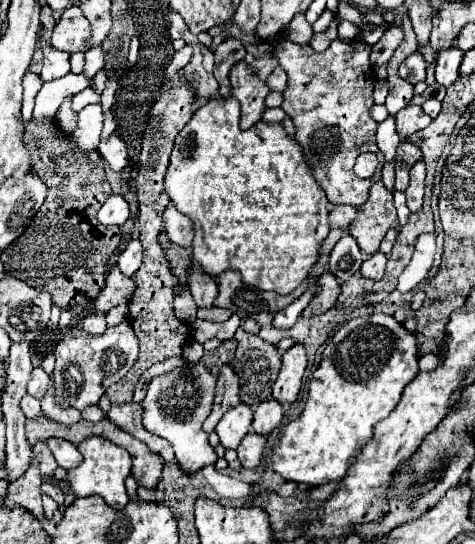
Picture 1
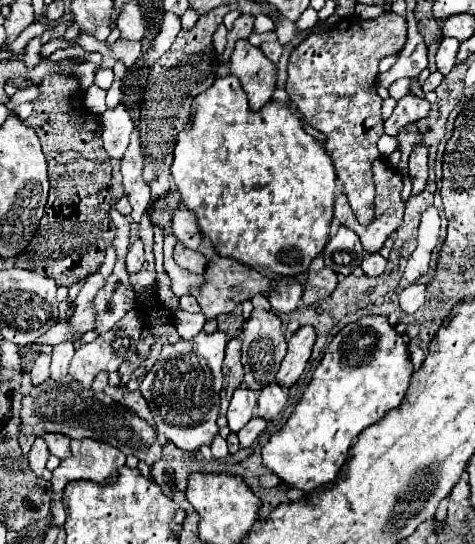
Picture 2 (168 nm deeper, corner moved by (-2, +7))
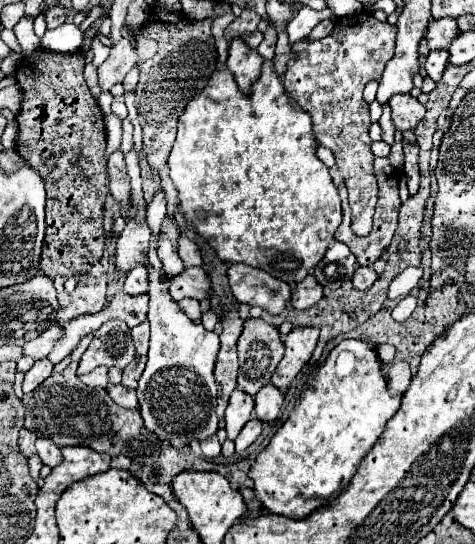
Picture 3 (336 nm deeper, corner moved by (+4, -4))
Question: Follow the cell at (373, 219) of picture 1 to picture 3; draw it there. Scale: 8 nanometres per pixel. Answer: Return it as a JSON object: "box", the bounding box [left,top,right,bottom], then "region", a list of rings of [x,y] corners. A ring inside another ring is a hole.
{"box":[336,158,400,266],"region":[[[376,158],[374,160],[374,176],[378,180],[378,206],[376,206],[376,214],[374,214],[374,228],[372,232],[366,236],[366,238],[360,238],[356,236],[352,230],[350,230],[350,208],[348,208],[348,198],[346,198],[346,188],[344,184],[338,186],[338,192],[340,192],[340,198],[342,198],[342,224],[338,226],[336,230],[336,240],[348,244],[348,248],[352,250],[352,254],[356,256],[358,264],[360,266],[370,266],[374,264],[380,254],[390,246],[390,240],[394,236],[394,230],[396,230],[396,220],[398,220],[398,210],[400,210],[400,198],[398,198],[398,176],[396,176],[396,170],[390,166],[388,158]]]}

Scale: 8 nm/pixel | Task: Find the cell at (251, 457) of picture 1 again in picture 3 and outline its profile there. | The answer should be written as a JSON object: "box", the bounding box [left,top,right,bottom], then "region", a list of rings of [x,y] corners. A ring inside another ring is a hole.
{"box":[234,418,262,454],"region":[[[252,418],[250,422],[246,422],[246,426],[242,428],[242,432],[240,432],[238,438],[234,440],[234,444],[236,444],[236,454],[242,454],[242,452],[260,436],[260,432],[262,432],[262,422],[260,422],[260,420]]]}

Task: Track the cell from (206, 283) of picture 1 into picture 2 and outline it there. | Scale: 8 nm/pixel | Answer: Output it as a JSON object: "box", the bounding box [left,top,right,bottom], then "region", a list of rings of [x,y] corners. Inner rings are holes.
{"box":[174,243,208,275],"region":[[[176,243],[176,247],[174,247],[174,259],[176,259],[176,263],[178,263],[182,269],[188,269],[188,271],[200,273],[200,275],[204,273],[206,263],[208,263],[202,253],[192,251],[192,249],[184,247],[182,243]]]}

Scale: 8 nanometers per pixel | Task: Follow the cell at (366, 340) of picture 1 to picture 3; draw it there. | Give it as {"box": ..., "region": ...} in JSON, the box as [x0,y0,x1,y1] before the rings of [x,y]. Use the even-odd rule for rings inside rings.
{"box":[248,340,400,518],"region":[[[342,340],[320,366],[312,386],[302,394],[300,402],[290,412],[282,428],[272,436],[270,444],[258,454],[248,476],[254,480],[258,500],[274,514],[292,518],[306,518],[328,502],[328,498],[342,490],[354,476],[364,454],[384,432],[386,422],[398,412],[400,396],[392,396],[388,380],[382,374],[382,360],[376,348],[364,340]]]}

